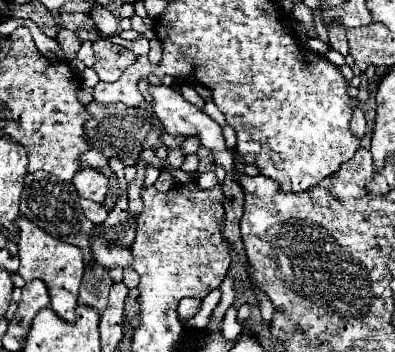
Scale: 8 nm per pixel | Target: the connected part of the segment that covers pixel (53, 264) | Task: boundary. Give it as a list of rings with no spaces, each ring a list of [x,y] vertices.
[[[23,215],[17,219],[17,227],[19,227],[19,257],[21,257],[21,267],[19,267],[19,275],[25,281],[33,281],[33,279],[41,279],[45,281],[47,289],[49,289],[49,297],[51,297],[51,309],[65,321],[73,321],[75,319],[75,307],[77,307],[77,295],[79,295],[79,285],[85,273],[85,263],[83,263],[83,253],[69,243],[63,243],[51,235],[47,235],[43,229],[39,229],[37,225],[33,225],[29,219],[25,219]]]

